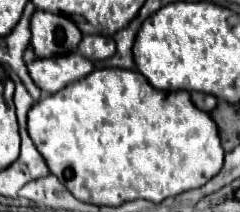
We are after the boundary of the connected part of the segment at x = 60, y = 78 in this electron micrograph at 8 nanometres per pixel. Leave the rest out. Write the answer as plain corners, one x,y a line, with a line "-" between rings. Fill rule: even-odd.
82,54
38,58
28,64
30,78
40,90
48,94
62,90
64,86
80,80
82,76
88,76
92,70
94,70
92,62
86,60

